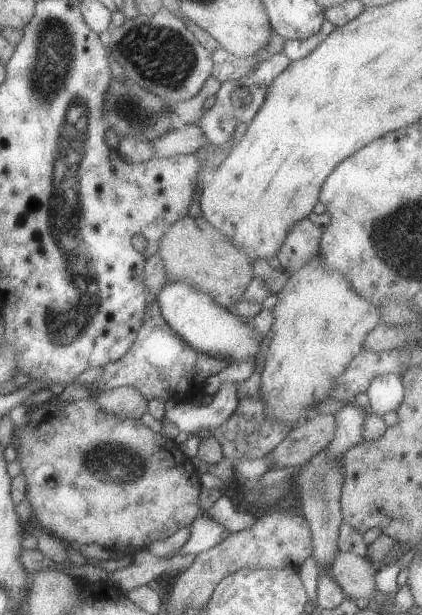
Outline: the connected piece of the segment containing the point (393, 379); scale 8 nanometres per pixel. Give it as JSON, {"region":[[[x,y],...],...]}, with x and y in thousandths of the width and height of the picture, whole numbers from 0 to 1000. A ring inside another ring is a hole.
{"region":[[[934,608],[889,613],[867,634],[879,673],[903,678],[912,670],[931,670],[957,646],[950,615]]]}

